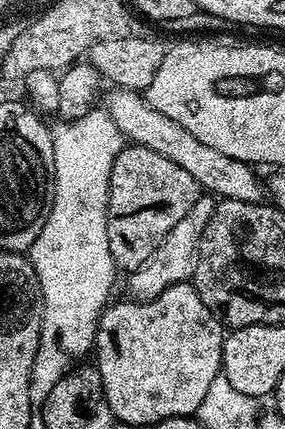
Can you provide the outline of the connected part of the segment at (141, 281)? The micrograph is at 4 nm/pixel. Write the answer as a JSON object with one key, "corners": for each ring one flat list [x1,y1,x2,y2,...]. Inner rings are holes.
{"corners":[[208,193,200,195,195,205,191,205,189,212,179,220,179,225,175,225,175,229,171,229,171,233,163,237,159,249,155,249,155,253,151,253,151,257,147,257,147,261,139,269,128,272,129,291,133,294,130,296,134,300,154,299,159,297,159,293,163,293,163,289,192,280,193,270,197,264,197,246,203,237,203,229,207,229,207,221,211,221,214,206,214,196]]}

